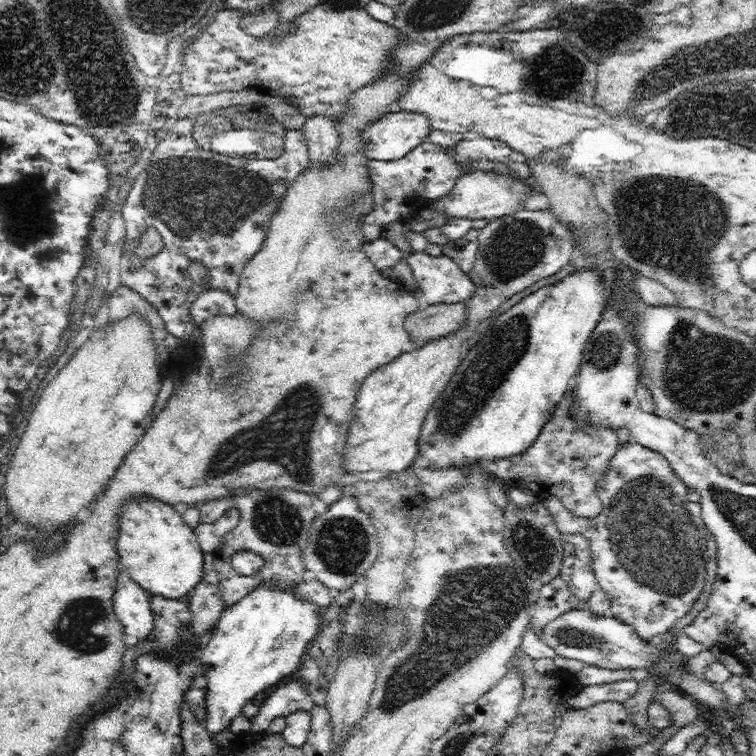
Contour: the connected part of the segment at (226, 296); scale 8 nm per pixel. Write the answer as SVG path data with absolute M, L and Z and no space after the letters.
M208 289L202 292L190 306L190 318L195 327L200 326L209 316L215 314L233 315L236 313L234 296L221 289Z

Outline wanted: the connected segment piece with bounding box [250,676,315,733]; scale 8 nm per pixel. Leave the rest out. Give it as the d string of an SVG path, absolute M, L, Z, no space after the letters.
M294 676L281 682L264 701L258 715L252 719L251 733L267 731L270 723L278 717L286 717L297 710L308 710L311 713L315 702L308 694L306 687Z

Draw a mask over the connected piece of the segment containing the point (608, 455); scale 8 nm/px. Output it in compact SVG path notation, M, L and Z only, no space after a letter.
M573 381L571 388L564 394L550 420L542 426L538 438L526 452L498 458L494 479L511 487L526 487L540 495L557 496L565 509L576 516L594 518L601 513L603 505L596 492L598 482L608 472L610 460L616 454L619 440L617 432L603 424L583 424L573 416Z

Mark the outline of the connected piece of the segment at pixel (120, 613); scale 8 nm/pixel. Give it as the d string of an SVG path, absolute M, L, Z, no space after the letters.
M120 570L113 594L113 607L125 633L141 641L155 625L151 595L133 581L126 571Z

